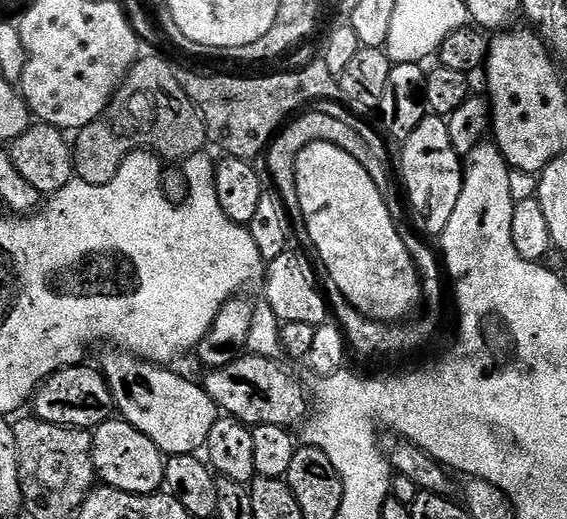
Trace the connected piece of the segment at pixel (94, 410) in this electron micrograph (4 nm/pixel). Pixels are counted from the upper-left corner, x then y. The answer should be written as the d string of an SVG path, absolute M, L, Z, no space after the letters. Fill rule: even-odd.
M89 364L75 365L63 368L55 372L36 389L31 406L34 406L36 419L43 420L45 423L57 425L65 428L80 428L94 430L109 420L115 412L115 399L112 396L111 388L98 368L91 368Z

